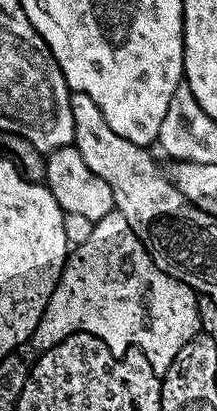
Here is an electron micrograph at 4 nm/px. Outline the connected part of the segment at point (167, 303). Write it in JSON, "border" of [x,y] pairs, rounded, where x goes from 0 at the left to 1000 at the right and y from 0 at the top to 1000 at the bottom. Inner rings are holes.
{"border":[[[571,535],[521,538],[438,540],[419,584],[350,601],[300,630],[281,676],[244,698],[217,730],[217,749],[189,762],[143,842],[157,842],[171,856],[203,856],[253,847],[253,837],[332,813],[429,813],[516,842],[544,837],[539,832],[581,832],[581,844],[650,852],[677,866],[705,903],[733,915],[756,915],[770,895],[788,895],[788,876],[825,866],[825,847],[843,847],[843,837],[862,837],[862,827],[880,827],[926,803],[908,757],[912,718],[862,691],[770,672],[770,662],[737,657],[687,618],[613,618],[622,582],[604,564],[604,545]]]}

